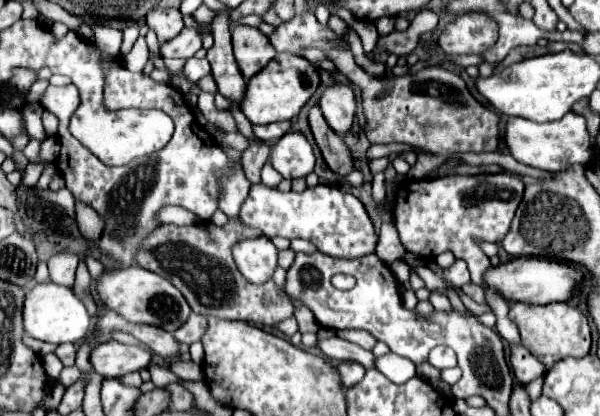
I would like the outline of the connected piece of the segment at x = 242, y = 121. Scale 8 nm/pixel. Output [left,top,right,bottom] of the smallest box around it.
[230,104,262,142]

